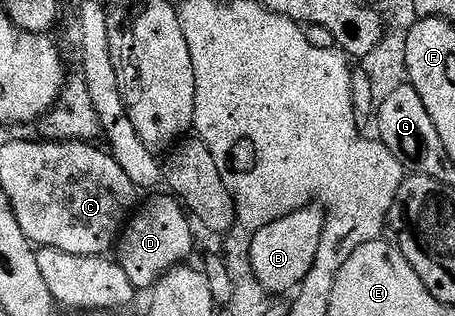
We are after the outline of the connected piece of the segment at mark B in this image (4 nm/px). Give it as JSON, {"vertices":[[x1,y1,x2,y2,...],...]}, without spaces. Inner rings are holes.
{"vertices":[[308,206,281,218,277,222,273,222,272,225,265,226,252,235,251,265,253,266,253,274,257,278,257,282,261,282,261,286,266,292,272,294,287,294,283,292,288,292,288,294,291,294,298,289,317,258,317,246,321,246,321,234,326,221,327,217,323,215,322,208]]}

